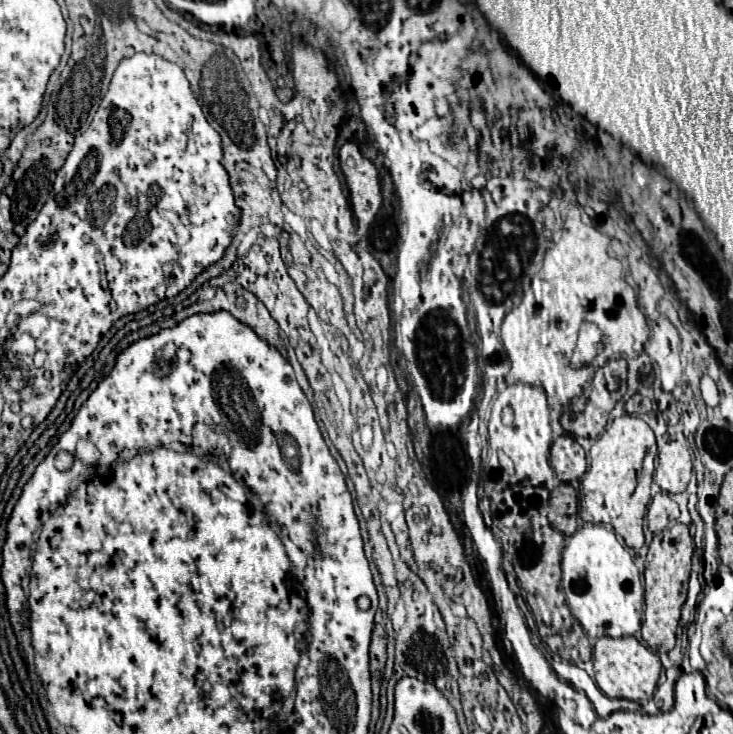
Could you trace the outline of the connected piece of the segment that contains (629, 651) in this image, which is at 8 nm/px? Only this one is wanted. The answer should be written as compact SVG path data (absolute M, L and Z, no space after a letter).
M601 636L593 650L593 666L595 666L595 682L609 698L627 698L635 702L653 696L653 690L661 674L659 656L633 636L629 638Z

